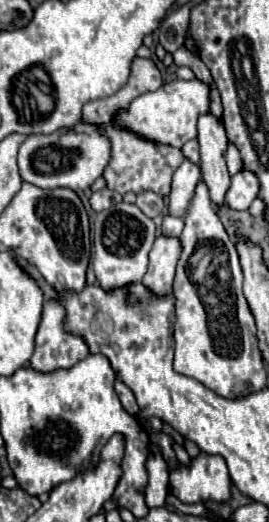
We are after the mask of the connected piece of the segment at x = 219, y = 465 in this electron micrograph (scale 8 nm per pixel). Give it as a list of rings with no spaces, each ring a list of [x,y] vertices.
[[[199,452],[189,466],[177,464],[169,472],[169,488],[181,502],[227,502],[231,498],[231,476],[223,456]]]

